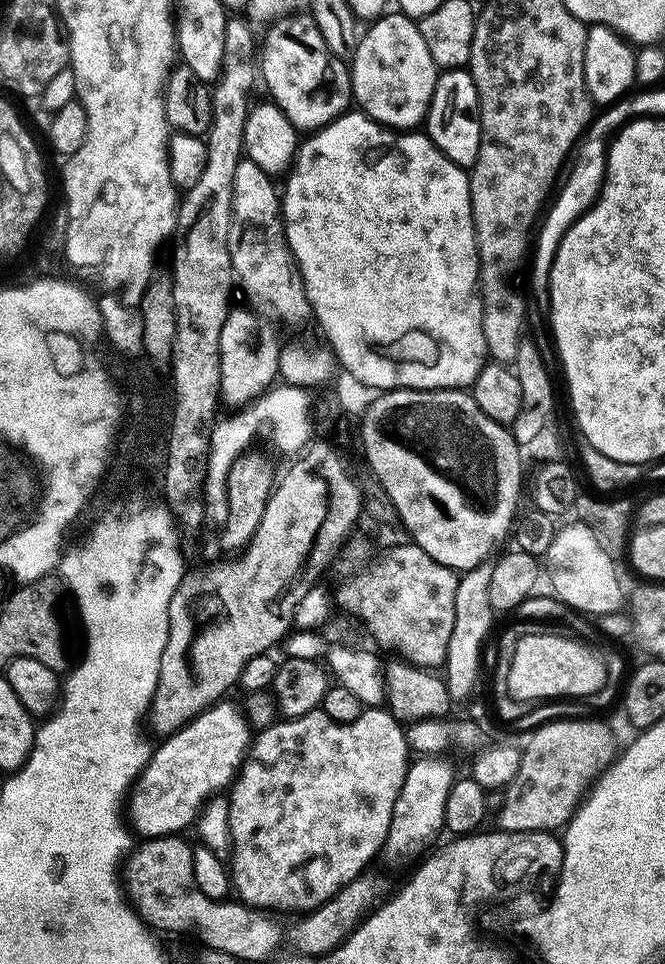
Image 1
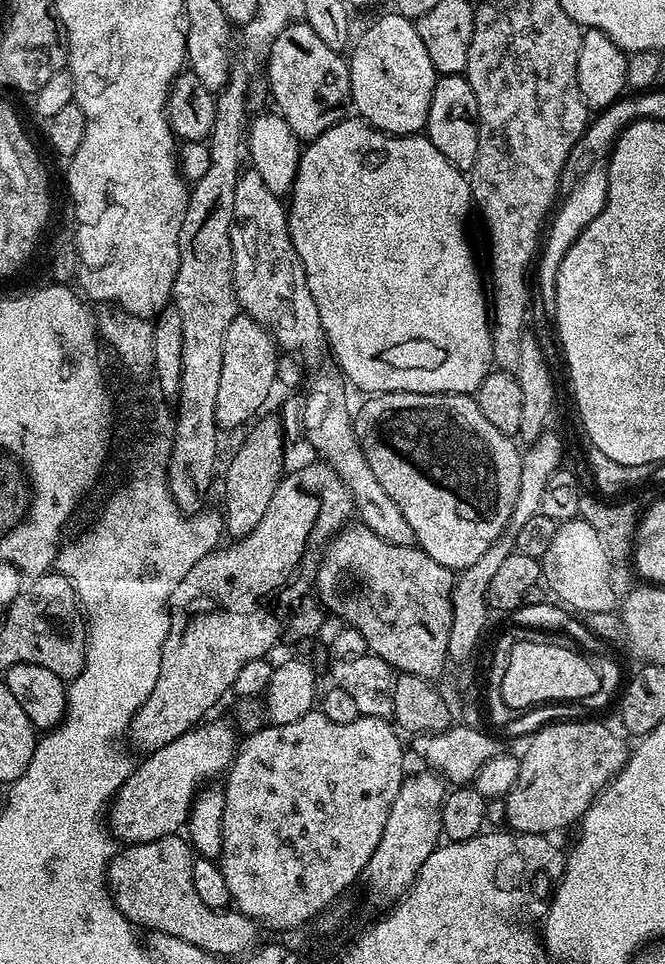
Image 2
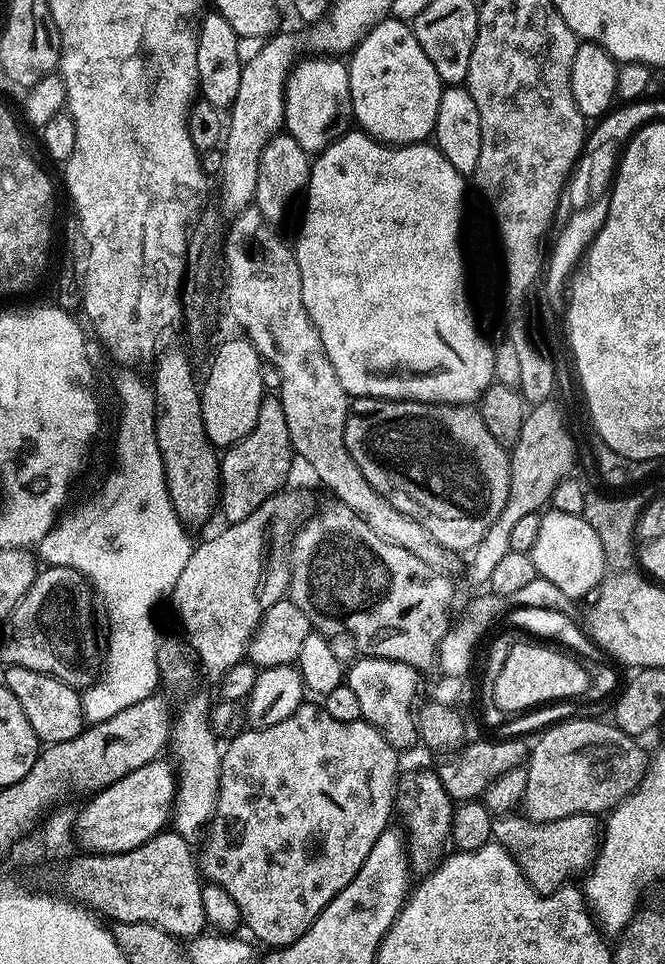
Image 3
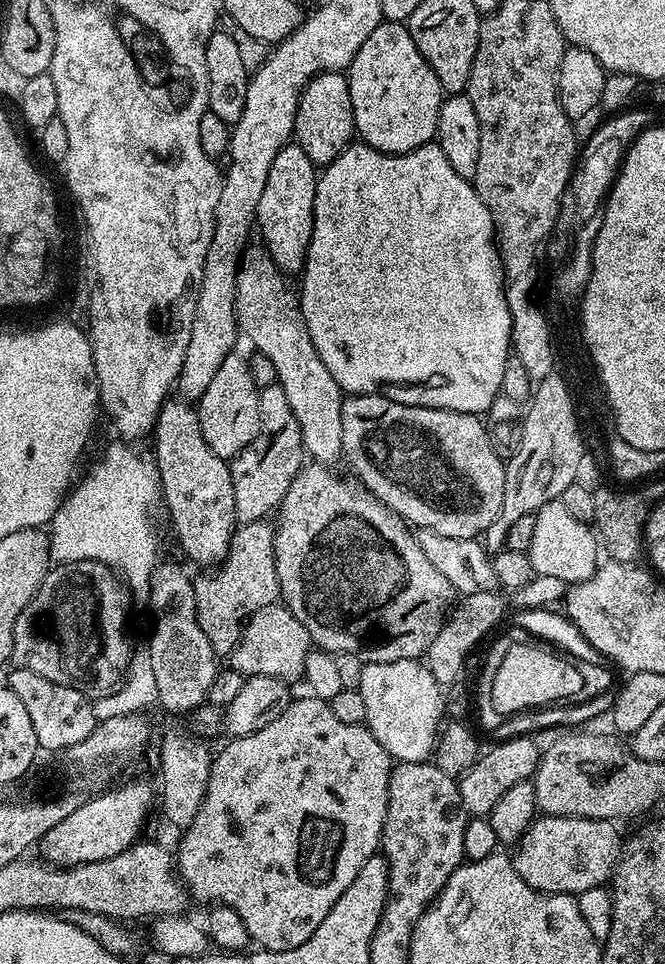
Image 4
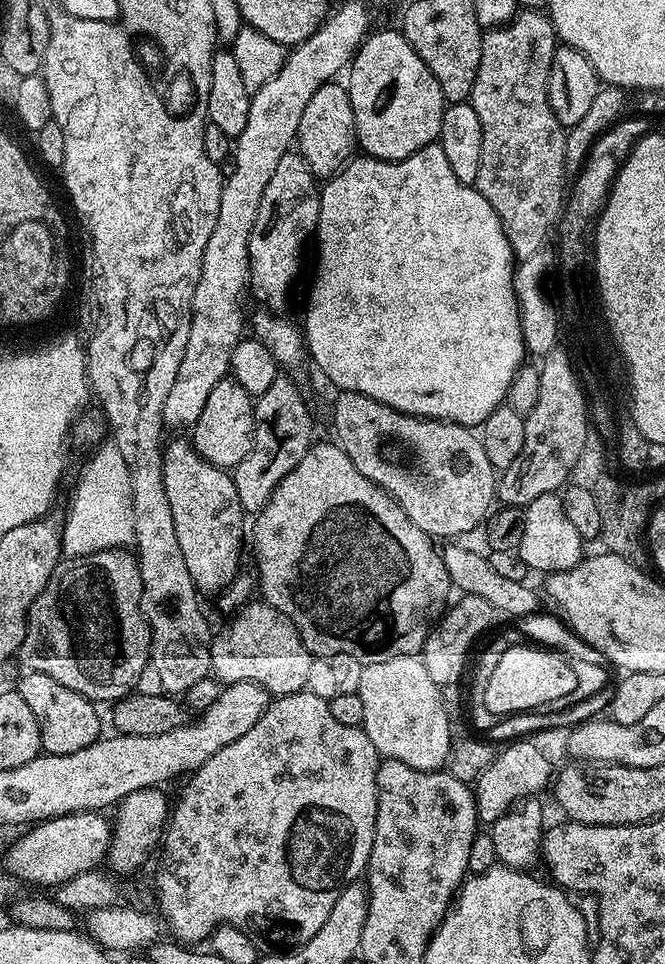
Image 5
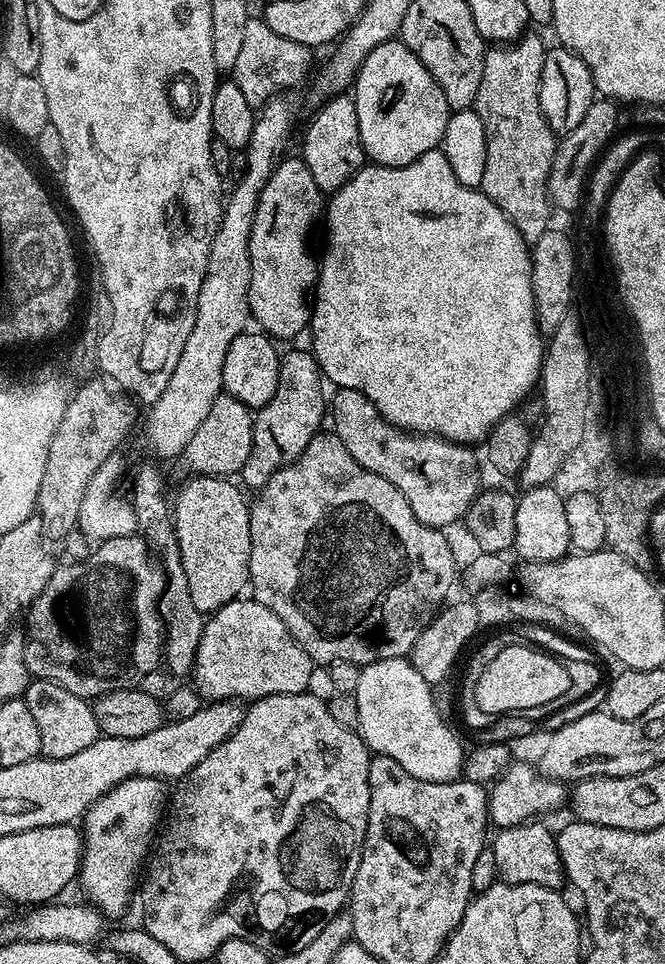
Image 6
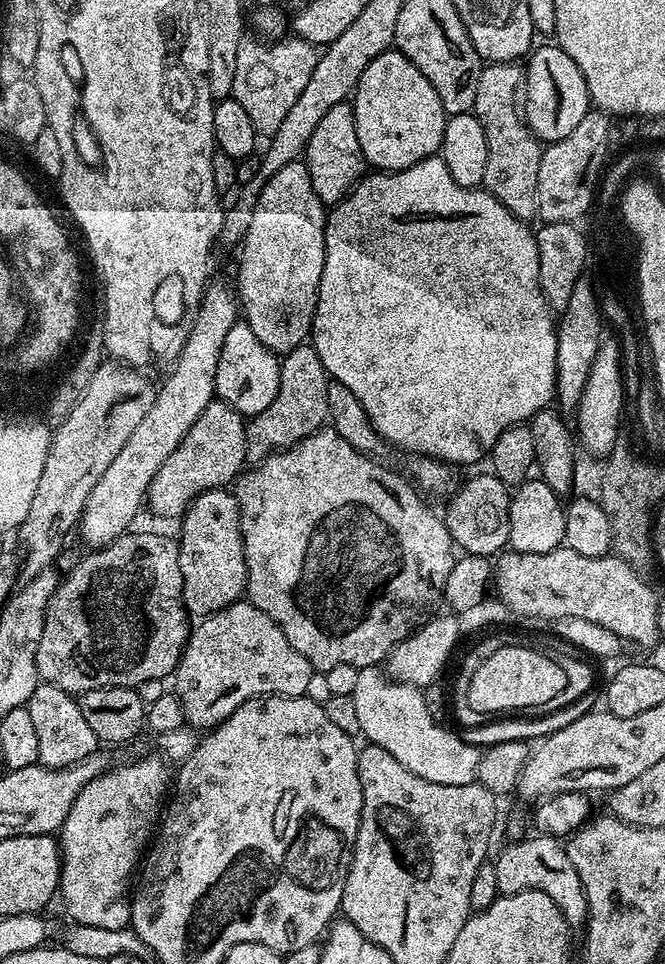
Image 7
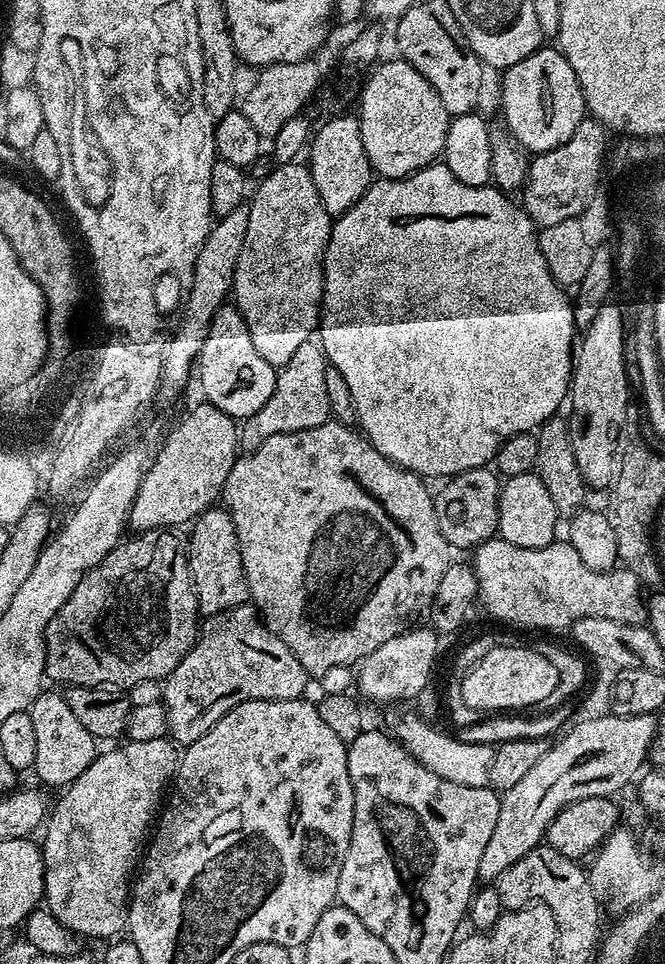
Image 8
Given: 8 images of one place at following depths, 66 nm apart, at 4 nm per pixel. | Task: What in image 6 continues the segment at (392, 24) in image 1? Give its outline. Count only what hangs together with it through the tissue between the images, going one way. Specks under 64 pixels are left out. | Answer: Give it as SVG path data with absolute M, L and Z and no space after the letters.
M399 39L382 42L366 55L355 78L354 99L358 110L358 134L362 138L365 157L371 163L397 168L440 148L450 115L446 94L442 94L430 70L426 70L426 66L422 66L422 62L418 62L416 55Z

